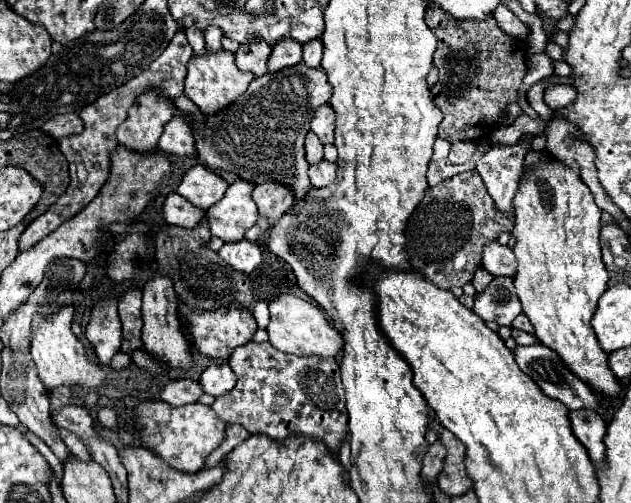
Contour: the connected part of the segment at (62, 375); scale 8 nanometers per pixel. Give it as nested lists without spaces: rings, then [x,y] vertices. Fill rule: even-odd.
[[[61,306],[57,312],[45,316],[45,314],[35,314],[31,322],[31,356],[37,366],[37,374],[45,388],[53,390],[57,386],[89,386],[95,388],[105,380],[105,372],[99,364],[91,362],[87,358],[87,352],[83,344],[75,338],[71,332],[73,326],[73,316],[75,308],[73,306]]]

